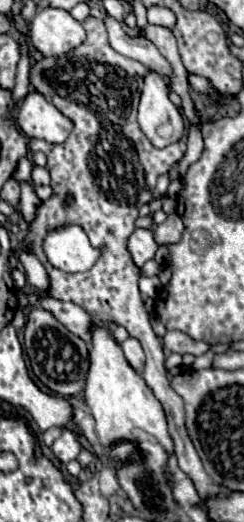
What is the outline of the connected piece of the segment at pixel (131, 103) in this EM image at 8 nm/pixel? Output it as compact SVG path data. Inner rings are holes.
M87 17L84 21L87 39L73 51L73 63L67 55L63 57L47 57L31 67L31 85L35 91L43 95L51 95L51 103L73 121L75 129L65 143L48 143L40 139L30 139L31 151L43 151L47 155L47 169L51 173L51 189L53 197L39 205L35 221L29 225L29 235L21 243L21 247L31 245L31 253L43 263L49 275L49 295L59 301L73 301L83 307L97 323L115 323L127 329L131 337L135 337L145 355L147 365L143 379L161 401L169 435L175 443L175 455L179 461L179 469L187 473L199 493L201 499L217 497L223 487L215 485L213 479L203 469L203 463L191 443L191 437L185 427L185 411L183 399L171 387L165 369L165 353L161 339L153 333L149 325L149 315L143 307L143 299L137 287L139 267L133 263L131 253L127 251L127 239L135 229L139 207L149 203L153 197L153 189L157 177L171 171L171 167L181 159L186 151L186 140L181 139L163 149L156 149L137 125L137 103L139 103L139 77L135 73L133 59L127 59L113 51L107 39L107 29L103 19ZM65 195L73 195L73 203L67 207L63 203ZM63 225L79 225L91 245L101 251L97 263L79 275L71 275L55 269L45 253L43 239L49 231Z

